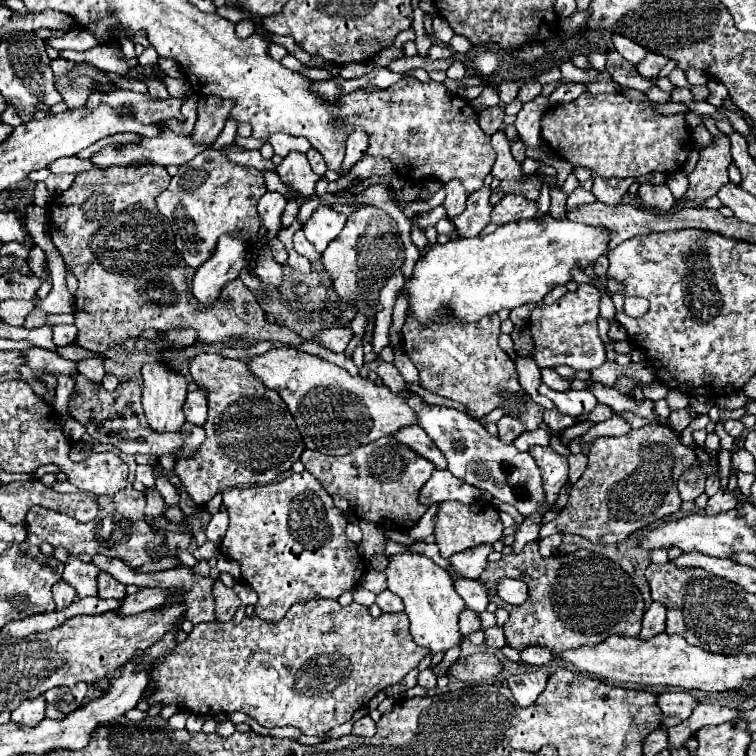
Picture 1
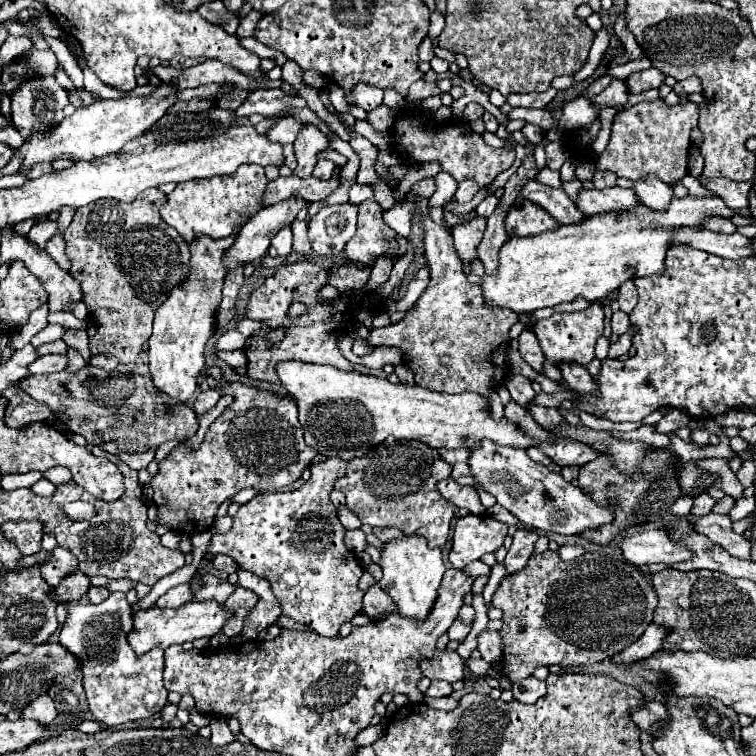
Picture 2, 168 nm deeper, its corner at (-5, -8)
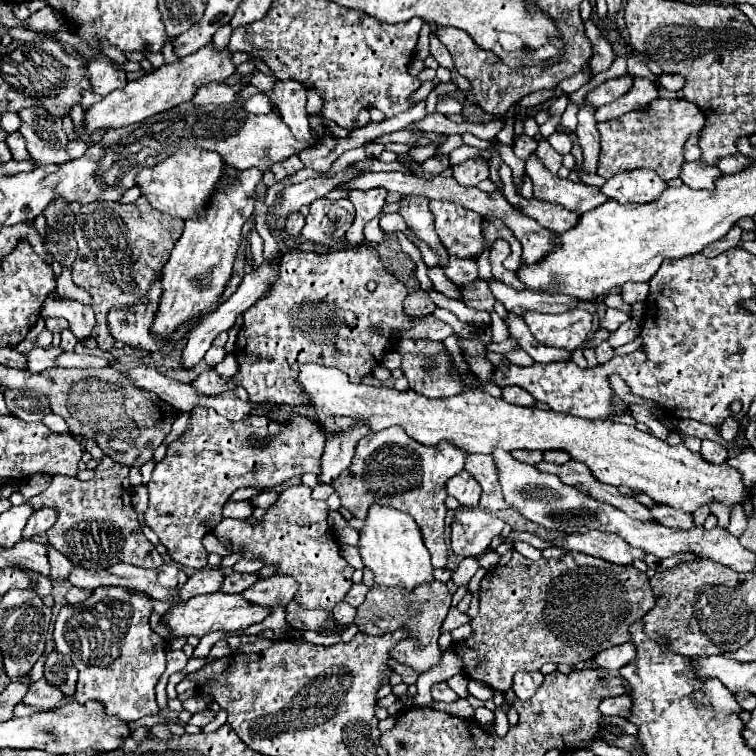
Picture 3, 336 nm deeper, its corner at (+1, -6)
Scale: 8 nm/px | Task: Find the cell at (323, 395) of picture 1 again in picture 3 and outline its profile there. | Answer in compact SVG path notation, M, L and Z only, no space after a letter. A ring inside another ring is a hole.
M303 364L299 368L297 384L309 396L309 406L317 414L315 422L325 438L341 432L347 434L355 424L369 426L369 432L379 432L399 424L407 436L427 446L437 446L439 442L449 440L461 450L479 454L491 454L493 448L509 452L515 448L541 452L567 450L573 460L585 462L599 482L641 490L655 502L669 504L683 512L695 512L701 504L709 504L711 500L733 506L743 504L747 498L741 474L735 468L727 464L709 464L701 454L691 452L683 444L669 446L653 434L639 432L633 426L613 424L611 420L583 420L563 412L513 406L483 390L469 388L449 398L427 398L411 388L401 392L385 386L355 384L341 370L319 364Z

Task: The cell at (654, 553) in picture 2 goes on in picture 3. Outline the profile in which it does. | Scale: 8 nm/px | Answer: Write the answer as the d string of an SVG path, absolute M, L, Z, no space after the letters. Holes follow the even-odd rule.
M591 530L585 534L569 534L565 538L555 538L555 546L561 546L565 550L577 550L589 556L603 558L613 564L633 564L637 558L645 558L645 552L641 548L631 548L627 540L613 532L601 532Z

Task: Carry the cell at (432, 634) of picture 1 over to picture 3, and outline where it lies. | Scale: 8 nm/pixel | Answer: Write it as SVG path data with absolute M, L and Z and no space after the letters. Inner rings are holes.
M371 506L369 516L365 520L365 528L361 530L359 552L363 564L373 570L375 584L397 586L397 582L401 582L403 588L411 592L419 584L433 580L435 568L431 564L429 550L423 544L421 530L419 526L415 526L415 520L409 514L403 514L399 510L385 508L385 506Z

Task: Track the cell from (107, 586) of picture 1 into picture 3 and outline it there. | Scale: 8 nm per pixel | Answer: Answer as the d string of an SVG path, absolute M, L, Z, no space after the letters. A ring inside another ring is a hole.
M71 588L71 590L67 592L67 602L69 602L69 604L85 602L89 594L91 594L91 590L85 590L85 588Z

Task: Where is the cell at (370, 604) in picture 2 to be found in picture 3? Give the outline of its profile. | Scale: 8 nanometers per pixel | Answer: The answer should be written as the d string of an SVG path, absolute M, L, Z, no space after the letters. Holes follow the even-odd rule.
M353 584L351 590L349 590L349 594L347 594L347 598L345 598L345 602L349 602L351 606L357 608L357 606L367 598L367 590L371 590L371 588L365 586L365 584L359 584L359 586Z

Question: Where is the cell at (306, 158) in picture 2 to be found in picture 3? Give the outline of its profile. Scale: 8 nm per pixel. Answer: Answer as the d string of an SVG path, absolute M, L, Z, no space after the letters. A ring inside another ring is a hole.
M285 80L285 82L275 84L271 92L271 102L275 104L279 116L289 126L293 136L309 144L313 142L313 134L309 126L309 114L305 112L305 102L307 102L305 92L307 88L299 86L299 82Z

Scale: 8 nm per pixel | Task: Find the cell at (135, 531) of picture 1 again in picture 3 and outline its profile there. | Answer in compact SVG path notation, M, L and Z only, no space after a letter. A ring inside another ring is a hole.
M93 440L85 442L85 452L89 452L91 458L99 460L95 476L91 480L81 482L73 477L57 474L53 476L53 482L45 492L27 500L33 510L45 506L57 510L57 520L47 530L49 544L63 556L67 556L75 566L91 570L105 570L119 562L129 562L145 568L161 566L163 556L155 552L155 546L145 538L137 520L137 512L131 504L133 486L129 484L129 466L107 458L99 444L95 444Z

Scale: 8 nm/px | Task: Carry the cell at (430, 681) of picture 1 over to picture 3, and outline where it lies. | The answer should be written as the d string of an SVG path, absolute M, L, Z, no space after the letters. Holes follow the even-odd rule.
M445 682L433 684L431 692L433 692L433 700L441 700L441 702L455 702L457 700L457 694Z

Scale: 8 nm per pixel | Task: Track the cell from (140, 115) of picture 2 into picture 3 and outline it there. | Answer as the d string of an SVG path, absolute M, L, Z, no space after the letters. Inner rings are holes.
M207 44L207 48L201 48L195 54L181 58L179 62L163 64L161 68L155 68L153 72L141 76L139 80L127 82L127 86L123 90L113 90L101 102L89 106L83 116L83 128L85 128L87 136L91 138L93 134L97 134L101 130L115 130L115 128L121 128L121 126L127 126L133 122L141 122L149 116L155 116L163 110L169 110L169 108L181 104L181 102L187 102L199 86L213 82L213 80L221 82L227 76L231 76L233 72L235 72L235 66L231 62L231 56L227 52L217 52L211 44Z

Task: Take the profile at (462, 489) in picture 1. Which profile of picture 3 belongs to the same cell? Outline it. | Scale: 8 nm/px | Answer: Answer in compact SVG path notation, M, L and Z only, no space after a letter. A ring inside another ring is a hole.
M459 472L457 476L447 480L447 494L457 498L465 508L475 508L479 504L479 484L467 472Z

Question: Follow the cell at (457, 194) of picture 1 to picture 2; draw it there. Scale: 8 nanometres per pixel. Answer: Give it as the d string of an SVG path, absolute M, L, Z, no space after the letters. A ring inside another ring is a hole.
M463 180L463 182L459 182L459 188L455 192L455 200L459 204L465 204L477 194L477 190L479 190L479 184L475 180Z

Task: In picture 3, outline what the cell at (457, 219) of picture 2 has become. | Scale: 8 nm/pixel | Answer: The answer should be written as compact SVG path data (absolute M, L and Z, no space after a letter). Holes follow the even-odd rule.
M453 202L429 204L435 216L435 230L451 256L479 256L483 252L483 234L481 234L481 216Z

